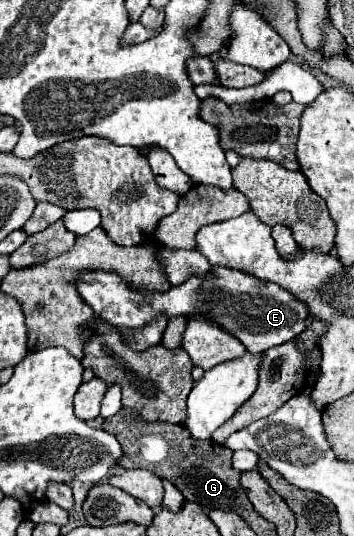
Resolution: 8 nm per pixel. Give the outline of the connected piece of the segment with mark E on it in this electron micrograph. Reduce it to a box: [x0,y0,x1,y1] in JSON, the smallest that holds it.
[76,266,310,354]

